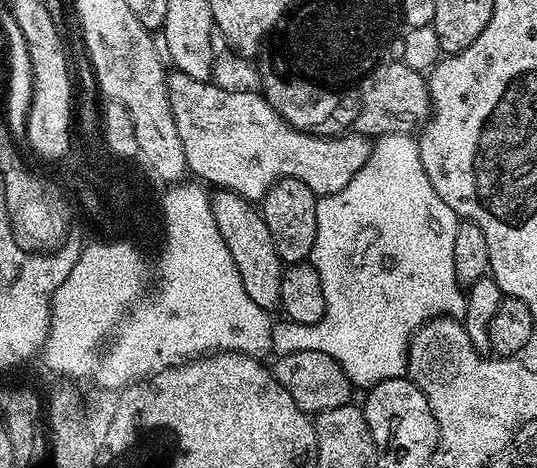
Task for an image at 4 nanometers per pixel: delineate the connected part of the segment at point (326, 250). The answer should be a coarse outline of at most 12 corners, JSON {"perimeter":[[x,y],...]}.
{"perimeter":[[415,136],[316,202],[326,307],[273,354],[367,391],[425,321],[466,315],[458,218]]}

